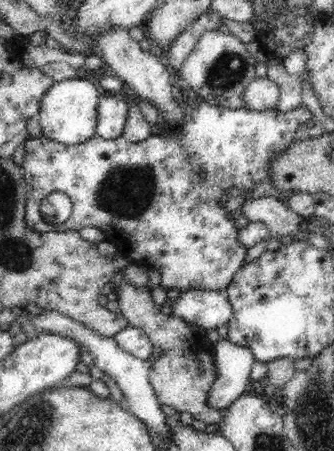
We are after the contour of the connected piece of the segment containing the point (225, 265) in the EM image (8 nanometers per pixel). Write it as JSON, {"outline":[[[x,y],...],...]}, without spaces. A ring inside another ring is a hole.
{"outline":[[[192,100],[190,103],[190,108],[187,109],[188,114],[184,118],[183,127],[176,132],[171,131],[170,136],[149,136],[147,139],[130,142],[127,141],[123,136],[117,139],[103,139],[99,137],[96,133],[90,137],[89,140],[81,144],[71,144],[65,145],[60,144],[55,140],[49,140],[47,136],[43,135],[41,137],[29,136],[24,141],[25,155],[22,161],[23,169],[25,170],[24,178],[27,183],[26,191],[26,211],[24,214],[24,221],[27,224],[27,228],[35,232],[54,232],[55,230],[81,230],[83,227],[99,227],[102,229],[108,238],[111,240],[113,245],[116,245],[117,249],[123,249],[127,251],[129,249],[129,259],[141,263],[141,266],[147,267],[153,265],[157,269],[161,269],[163,273],[163,279],[161,279],[161,285],[165,289],[169,287],[177,287],[179,291],[191,291],[191,290],[224,290],[225,287],[234,280],[235,275],[245,267],[244,259],[246,251],[249,247],[241,245],[237,241],[237,229],[235,229],[235,223],[231,219],[227,219],[227,211],[223,207],[219,207],[219,199],[221,195],[231,189],[231,187],[237,187],[237,189],[252,189],[255,183],[261,183],[265,179],[265,175],[271,173],[271,163],[281,156],[283,152],[292,144],[293,137],[295,137],[295,131],[301,127],[301,125],[307,125],[309,121],[315,116],[313,112],[307,108],[307,106],[295,107],[295,109],[290,109],[286,112],[281,112],[281,110],[276,107],[273,109],[266,109],[265,111],[257,110],[245,110],[244,108],[231,109],[222,108],[218,106],[216,102],[203,102]],[[50,193],[65,193],[65,195],[71,198],[72,213],[71,217],[63,223],[58,225],[49,225],[46,221],[43,221],[40,212],[40,203],[49,195]]]}

